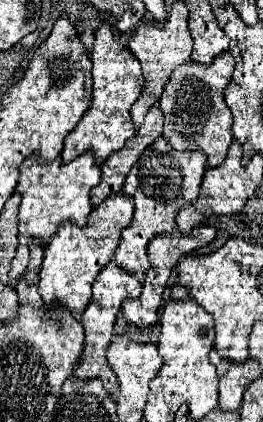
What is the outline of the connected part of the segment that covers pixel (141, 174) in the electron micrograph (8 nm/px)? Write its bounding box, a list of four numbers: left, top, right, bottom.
[115,137,207,277]

